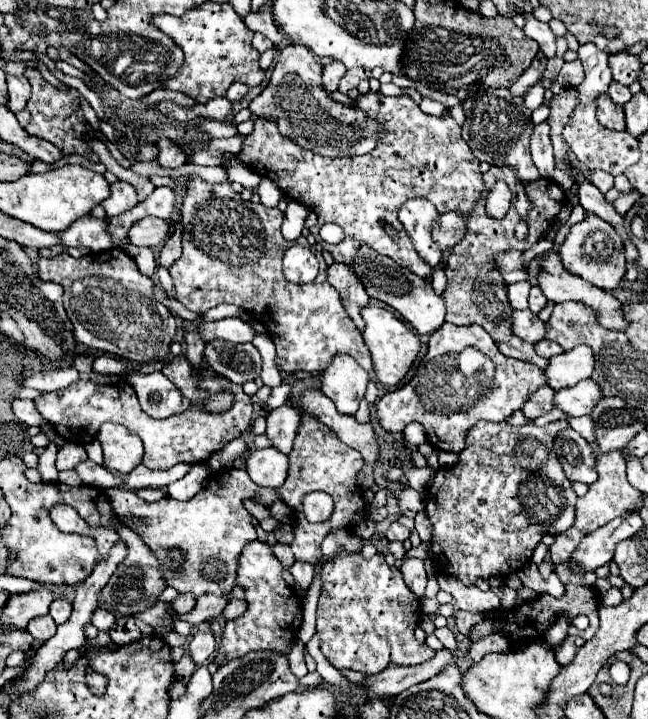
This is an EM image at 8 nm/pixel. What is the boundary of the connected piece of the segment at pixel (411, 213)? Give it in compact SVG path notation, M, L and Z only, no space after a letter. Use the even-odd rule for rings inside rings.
M409 199L399 209L399 221L413 239L417 253L433 267L437 267L439 261L443 259L443 251L437 245L437 241L433 241L431 235L433 227L437 227L437 219L439 219L437 209L433 207L433 203L425 199Z

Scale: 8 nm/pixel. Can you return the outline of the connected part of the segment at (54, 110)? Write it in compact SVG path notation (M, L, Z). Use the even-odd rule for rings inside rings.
M27 69L25 75L29 77L31 85L33 85L33 91L31 91L30 99L27 101L27 109L31 111L31 121L29 125L25 127L25 131L29 135L37 135L41 139L47 139L51 141L53 145L57 145L59 149L63 149L65 155L69 153L79 153L83 157L89 157L91 161L99 161L97 155L93 155L89 151L89 145L81 139L83 135L91 135L91 129L85 125L85 117L81 113L81 107L79 107L79 93L74 88L70 88L70 91L63 92L55 89L53 85L47 83L41 77L41 73L37 69Z

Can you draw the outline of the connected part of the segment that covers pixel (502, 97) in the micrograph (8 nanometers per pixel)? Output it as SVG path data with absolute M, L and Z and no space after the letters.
M491 91L465 99L463 109L467 117L463 123L463 139L479 161L487 161L491 165L507 165L517 173L517 179L521 181L539 179L539 171L533 165L529 153L529 137L533 133L531 111L525 107L523 97L513 97L509 91Z

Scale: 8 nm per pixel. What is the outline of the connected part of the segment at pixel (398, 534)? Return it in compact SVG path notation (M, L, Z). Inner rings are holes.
M395 521L395 523L391 523L391 525L389 525L389 529L387 529L387 533L385 533L385 535L387 535L387 539L389 539L389 541L405 541L405 539L409 539L409 535L411 535L411 533L409 533L409 529L407 529L407 527L403 527L401 523L397 523L397 521Z

